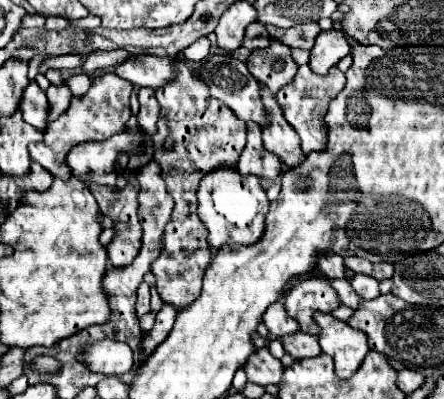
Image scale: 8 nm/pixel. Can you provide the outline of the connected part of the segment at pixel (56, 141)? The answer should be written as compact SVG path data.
M104 73L100 77L92 77L92 85L84 97L72 97L70 107L52 121L44 131L44 141L40 143L38 151L32 151L32 159L38 161L42 167L46 167L54 177L68 179L68 167L64 165L64 157L72 149L72 145L84 143L84 141L104 141L114 133L124 131L126 121L130 119L130 93L132 85L114 73Z

